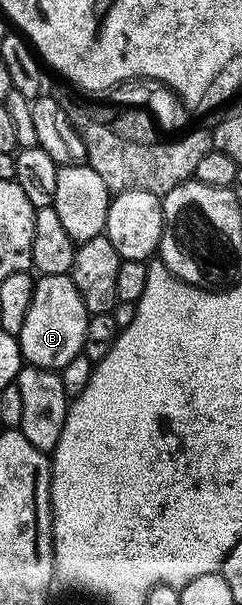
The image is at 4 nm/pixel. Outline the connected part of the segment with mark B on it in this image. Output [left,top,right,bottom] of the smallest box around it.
[17,275,91,370]

